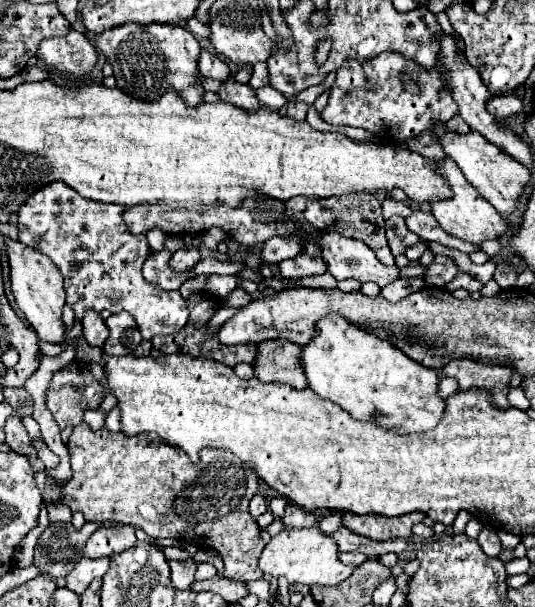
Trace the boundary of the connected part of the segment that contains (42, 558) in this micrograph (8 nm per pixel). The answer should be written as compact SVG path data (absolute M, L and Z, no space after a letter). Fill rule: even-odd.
M54 522L38 538L34 550L34 566L48 576L64 578L74 564L82 560L82 548L88 536L100 528L100 522L86 522L80 530L74 530L70 522Z

